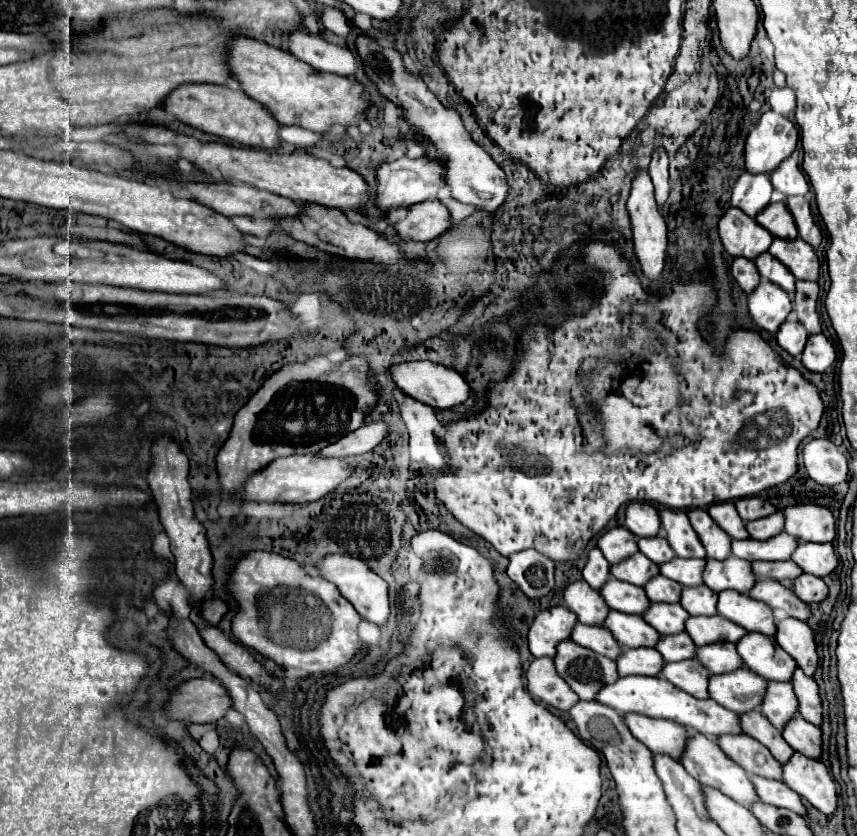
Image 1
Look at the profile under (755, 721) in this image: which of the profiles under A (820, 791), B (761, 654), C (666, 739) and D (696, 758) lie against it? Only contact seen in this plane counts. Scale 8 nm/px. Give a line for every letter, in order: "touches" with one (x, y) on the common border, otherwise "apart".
A: touches (789, 759)
B: apart
C: apart
D: apart

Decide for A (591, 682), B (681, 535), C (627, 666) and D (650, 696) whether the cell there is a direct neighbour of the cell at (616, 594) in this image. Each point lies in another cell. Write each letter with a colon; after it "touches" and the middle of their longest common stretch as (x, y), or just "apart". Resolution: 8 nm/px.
A: apart
B: apart
C: apart
D: apart

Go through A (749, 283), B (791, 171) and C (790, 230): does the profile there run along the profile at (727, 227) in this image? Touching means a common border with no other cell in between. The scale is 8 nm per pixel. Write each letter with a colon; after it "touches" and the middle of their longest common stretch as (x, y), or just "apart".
A: touches (744, 257)
B: apart
C: touches (764, 227)

